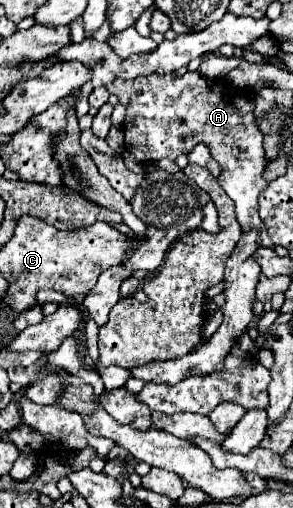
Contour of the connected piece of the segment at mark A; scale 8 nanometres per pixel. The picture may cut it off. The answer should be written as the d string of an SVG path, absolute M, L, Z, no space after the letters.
M187 72L181 78L175 74L157 74L157 76L137 78L137 80L113 80L105 88L109 88L109 94L115 94L119 98L119 104L123 104L127 110L123 120L125 146L139 162L147 164L147 160L159 162L163 158L177 160L179 154L190 153L197 144L203 142L211 150L211 156L221 166L221 176L217 178L217 182L227 192L227 196L235 202L235 212L241 228L251 228L251 226L261 228L261 236L259 236L261 246L273 248L273 242L269 240L265 232L265 224L261 222L259 210L257 210L257 198L261 190L267 186L267 182L263 180L263 172L265 172L263 134L257 126L257 116L253 114L255 104L253 104L251 90L233 86L227 82L227 78L209 80L199 72Z

